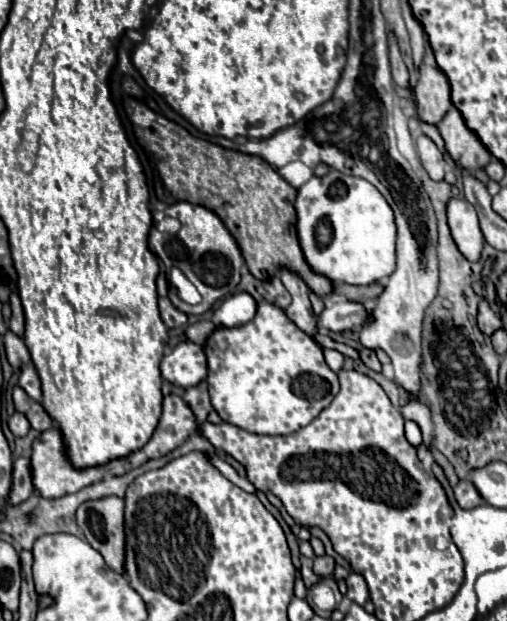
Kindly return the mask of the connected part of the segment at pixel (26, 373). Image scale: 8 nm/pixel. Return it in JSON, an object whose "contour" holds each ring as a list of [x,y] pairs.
{"contour":[[[28,366],[28,368],[24,368],[24,370],[22,370],[18,384],[24,388],[24,392],[26,392],[32,400],[36,400],[36,402],[40,402],[40,400],[42,400],[40,378],[38,378],[38,374],[36,374],[34,366]]]}

